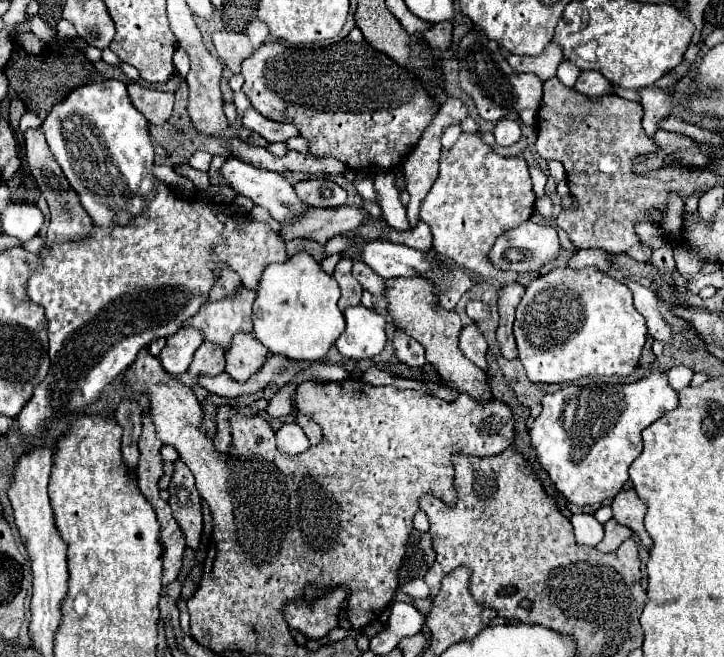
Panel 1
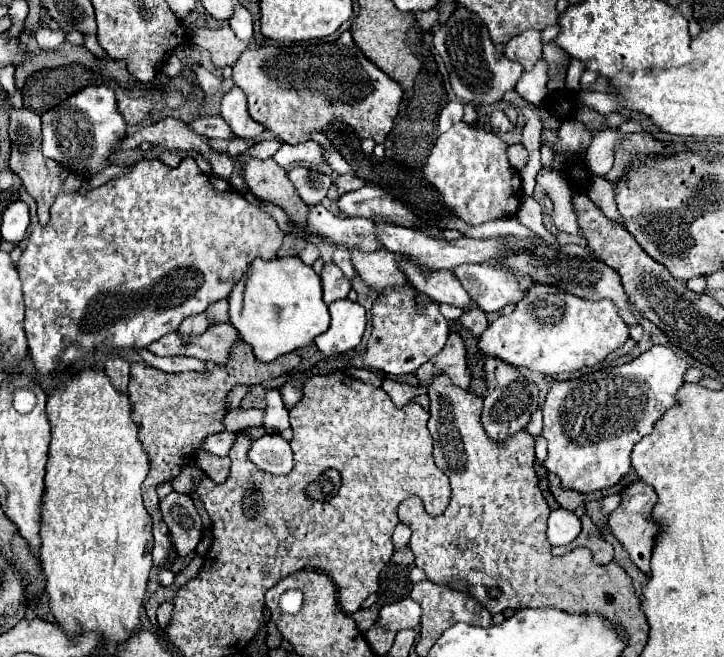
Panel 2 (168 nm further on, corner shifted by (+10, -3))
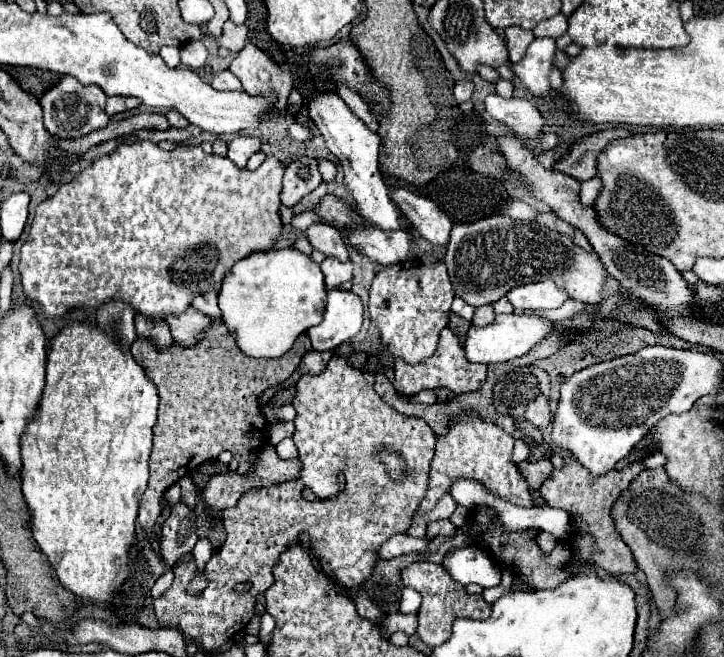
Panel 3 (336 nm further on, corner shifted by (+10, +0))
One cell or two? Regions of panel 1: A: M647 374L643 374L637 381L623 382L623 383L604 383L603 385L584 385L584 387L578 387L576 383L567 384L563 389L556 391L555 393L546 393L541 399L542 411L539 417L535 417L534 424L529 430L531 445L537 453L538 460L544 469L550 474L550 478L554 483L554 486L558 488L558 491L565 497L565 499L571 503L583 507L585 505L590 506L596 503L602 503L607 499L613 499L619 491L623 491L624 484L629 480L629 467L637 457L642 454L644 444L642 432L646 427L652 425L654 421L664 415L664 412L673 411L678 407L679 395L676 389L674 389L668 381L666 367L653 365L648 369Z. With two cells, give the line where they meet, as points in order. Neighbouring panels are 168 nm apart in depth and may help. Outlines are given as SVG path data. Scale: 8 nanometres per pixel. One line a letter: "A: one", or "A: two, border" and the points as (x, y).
A: one

